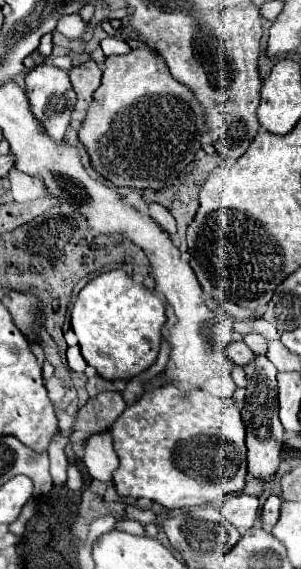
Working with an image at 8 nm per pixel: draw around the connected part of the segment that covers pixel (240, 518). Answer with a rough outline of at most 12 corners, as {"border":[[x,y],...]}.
{"border":[[231,496],[219,512],[242,537],[259,518],[259,498]]}

